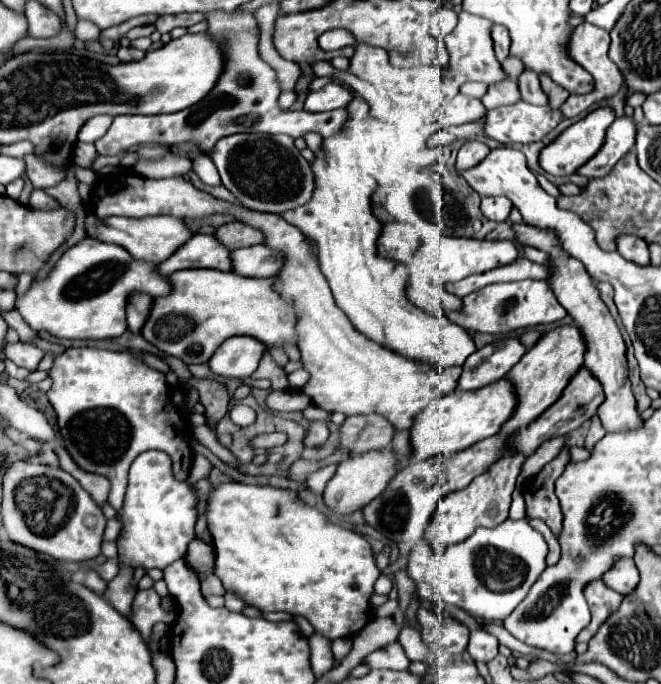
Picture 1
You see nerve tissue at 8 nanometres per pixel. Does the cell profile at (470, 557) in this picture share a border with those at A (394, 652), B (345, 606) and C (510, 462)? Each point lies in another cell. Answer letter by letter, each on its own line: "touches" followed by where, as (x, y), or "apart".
A: apart
B: apart
C: touches (471, 534)

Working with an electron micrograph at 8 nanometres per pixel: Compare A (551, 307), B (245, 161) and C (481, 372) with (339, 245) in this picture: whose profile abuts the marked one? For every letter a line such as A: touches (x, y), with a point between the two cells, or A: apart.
A: touches (457, 323)
B: touches (312, 193)
C: touches (468, 357)

